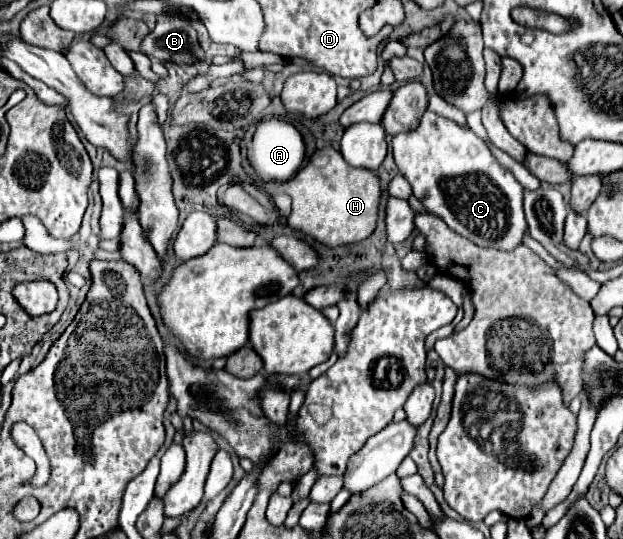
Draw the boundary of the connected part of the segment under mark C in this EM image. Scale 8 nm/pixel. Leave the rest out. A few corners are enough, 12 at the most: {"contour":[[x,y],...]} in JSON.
{"contour":[[427,110],[393,136],[413,194],[479,246],[513,250],[523,186],[469,126]]}

